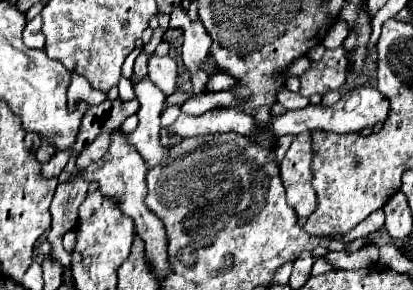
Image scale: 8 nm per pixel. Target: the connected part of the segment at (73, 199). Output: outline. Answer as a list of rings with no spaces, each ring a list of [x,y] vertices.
[[[73,180],[73,182],[65,182],[59,184],[51,202],[51,230],[47,236],[47,242],[51,244],[51,252],[49,256],[53,258],[53,262],[61,264],[61,266],[69,266],[71,264],[71,254],[63,248],[61,238],[67,230],[71,230],[77,222],[77,208],[79,204],[85,200],[87,196],[87,180]]]

